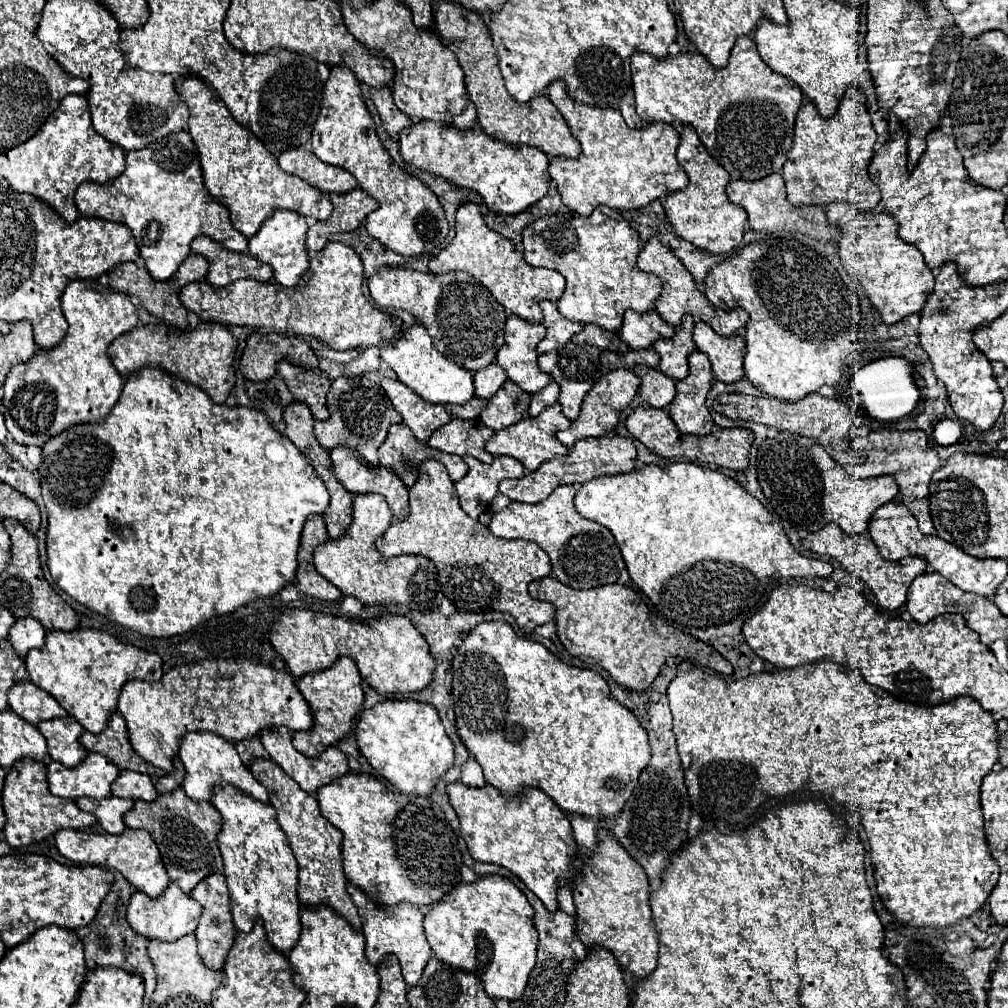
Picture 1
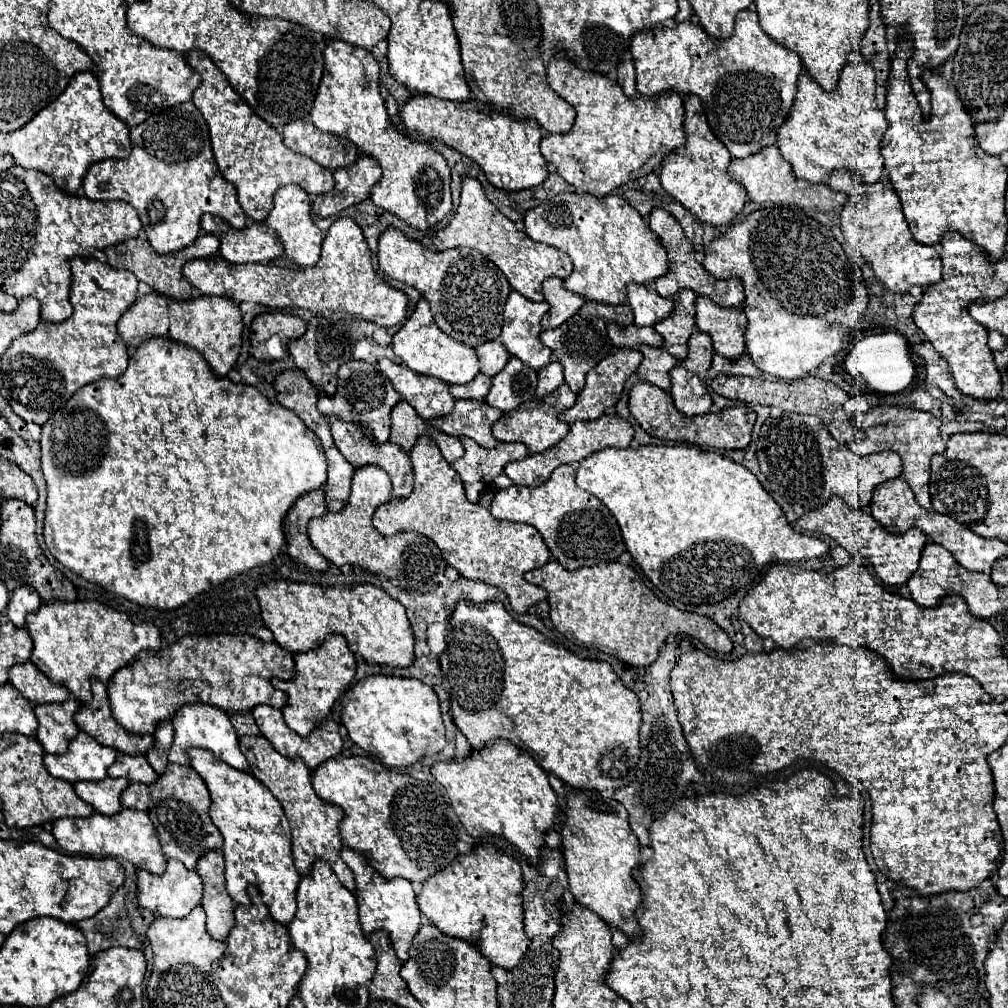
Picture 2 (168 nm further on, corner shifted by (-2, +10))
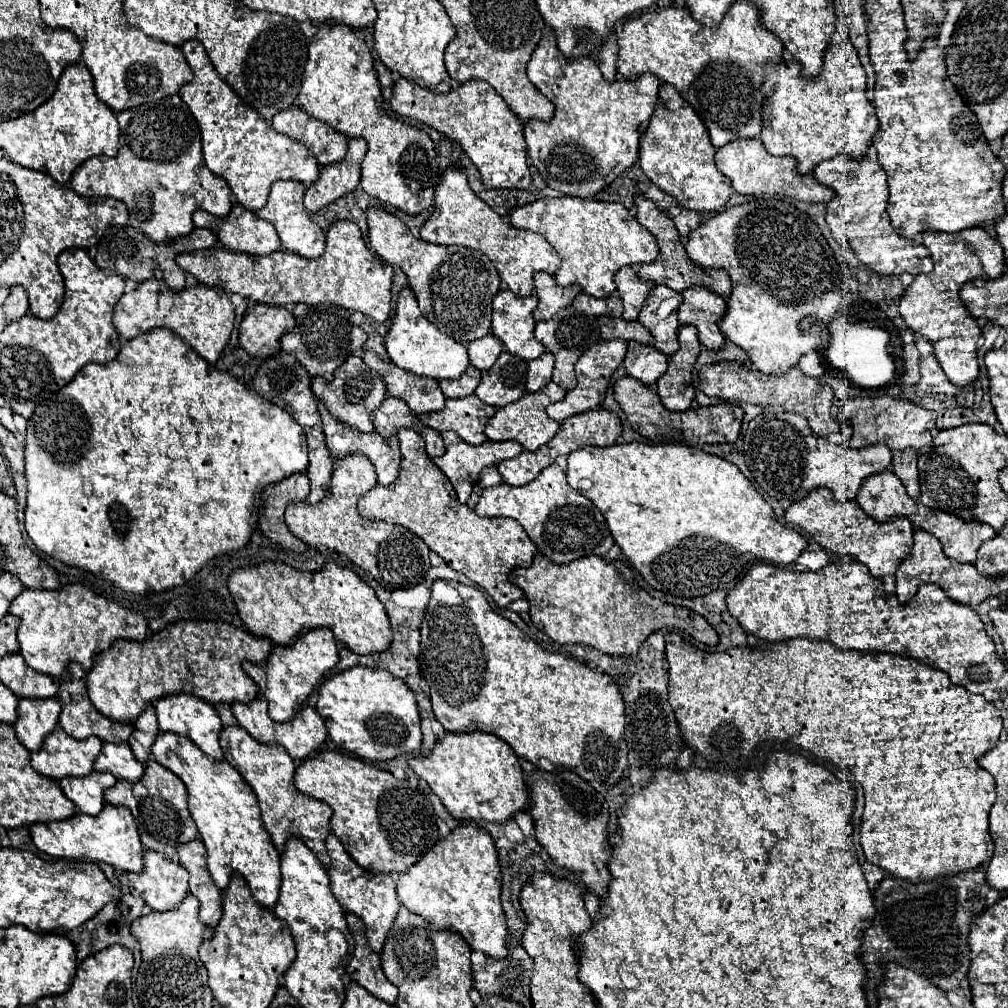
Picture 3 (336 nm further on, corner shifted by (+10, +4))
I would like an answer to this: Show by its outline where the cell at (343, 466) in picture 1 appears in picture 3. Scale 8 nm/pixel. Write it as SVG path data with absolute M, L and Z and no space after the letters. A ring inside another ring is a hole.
M318 404L318 410L320 410L320 418L322 418L326 446L328 446L328 452L330 452L330 456L334 460L340 460L342 456L350 456L350 454L364 454L374 464L374 468L376 468L378 484L380 486L394 484L396 476L400 474L400 452L398 452L398 440L396 440L396 436L392 436L392 440L386 442L384 438L378 436L378 432L362 434L362 432L356 432L354 428L348 428L344 422L338 422L336 418L330 416L330 412L324 408L324 404Z

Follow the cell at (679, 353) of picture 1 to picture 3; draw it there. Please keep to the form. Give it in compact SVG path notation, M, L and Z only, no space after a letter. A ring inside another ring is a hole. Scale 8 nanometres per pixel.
M656 286L638 316L638 322L654 336L654 348L666 356L678 350L680 322L676 310L680 304L682 294L668 290L668 286Z

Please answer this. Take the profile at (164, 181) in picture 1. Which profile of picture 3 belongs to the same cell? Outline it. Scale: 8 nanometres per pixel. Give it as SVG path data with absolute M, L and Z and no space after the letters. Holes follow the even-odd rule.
M180 96L122 112L118 114L118 124L118 156L90 158L72 174L70 186L78 196L102 196L124 202L132 226L154 244L164 244L192 232L192 214L196 210L228 216L232 192L228 184L204 164L198 124Z

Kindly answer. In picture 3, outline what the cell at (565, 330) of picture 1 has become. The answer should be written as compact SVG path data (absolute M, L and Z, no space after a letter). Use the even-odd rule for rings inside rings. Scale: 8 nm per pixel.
M538 272L534 274L534 288L540 298L540 304L534 310L534 320L536 322L546 322L550 320L558 310L568 308L572 300L580 294L580 288L560 288L554 282L554 276Z

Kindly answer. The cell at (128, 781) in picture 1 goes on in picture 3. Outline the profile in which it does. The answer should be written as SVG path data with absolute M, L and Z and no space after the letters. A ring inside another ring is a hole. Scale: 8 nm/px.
M104 744L100 756L94 764L96 772L110 772L118 780L138 782L144 774L144 766L134 760L132 750L128 744Z

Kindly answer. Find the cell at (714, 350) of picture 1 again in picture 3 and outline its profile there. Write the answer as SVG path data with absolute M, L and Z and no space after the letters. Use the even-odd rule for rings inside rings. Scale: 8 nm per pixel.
M700 286L684 290L682 296L684 296L684 302L678 308L680 324L696 326L698 338L704 348L722 350L726 338L720 332L718 322L724 318L724 312L726 312L724 298Z

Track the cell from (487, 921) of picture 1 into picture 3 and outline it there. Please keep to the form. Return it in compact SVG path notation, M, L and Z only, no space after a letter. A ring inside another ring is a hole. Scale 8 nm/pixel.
M476 824L458 826L432 852L426 852L418 864L398 874L396 890L400 902L410 912L422 916L434 930L458 932L472 950L484 952L490 958L508 956L506 918L500 906L502 874L494 840L484 828Z

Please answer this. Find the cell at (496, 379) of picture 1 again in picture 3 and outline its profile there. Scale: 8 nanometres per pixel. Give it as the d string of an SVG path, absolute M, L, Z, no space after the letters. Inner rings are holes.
M488 334L488 336L476 340L476 342L472 342L472 344L468 346L470 364L472 364L474 368L478 368L480 372L490 370L490 368L494 366L496 358L500 356L500 352L502 352L502 344L496 342L496 338L494 338L492 334Z

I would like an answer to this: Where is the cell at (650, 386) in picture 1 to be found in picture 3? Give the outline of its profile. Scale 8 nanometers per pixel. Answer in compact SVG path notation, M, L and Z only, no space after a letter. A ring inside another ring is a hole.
M628 342L628 352L624 358L626 374L630 378L640 380L644 386L654 386L656 380L664 374L668 358L658 352L654 346L644 346L636 342Z

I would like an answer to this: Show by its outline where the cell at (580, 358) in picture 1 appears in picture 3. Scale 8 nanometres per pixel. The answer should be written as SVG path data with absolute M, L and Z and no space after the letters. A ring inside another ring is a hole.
M564 308L564 312L558 312L552 320L544 324L536 324L534 336L548 352L554 354L556 364L554 364L554 382L562 386L564 390L572 390L576 386L576 376L574 376L574 364L576 360L590 348L590 344L600 342L600 330L598 330L598 320L594 316L584 316L582 312L576 312L574 308Z

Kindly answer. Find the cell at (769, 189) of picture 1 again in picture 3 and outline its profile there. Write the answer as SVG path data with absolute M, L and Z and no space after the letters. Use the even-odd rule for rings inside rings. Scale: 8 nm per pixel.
M758 138L756 140L732 140L732 144L718 148L716 166L724 176L728 176L732 180L732 188L744 196L770 194L770 196L794 198L794 200L802 200L802 202L810 202L810 204L824 204L824 208L834 196L832 188L818 184L808 174L796 172L796 160L792 160L790 156L776 158L776 156L768 154L764 144Z

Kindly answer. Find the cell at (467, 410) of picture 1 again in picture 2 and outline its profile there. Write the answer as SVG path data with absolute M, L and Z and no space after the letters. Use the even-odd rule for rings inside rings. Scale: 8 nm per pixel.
M478 374L472 382L468 384L456 384L456 386L450 386L450 394L460 400L460 398L484 398L490 390L490 384L492 384L492 378L486 376L486 374Z

